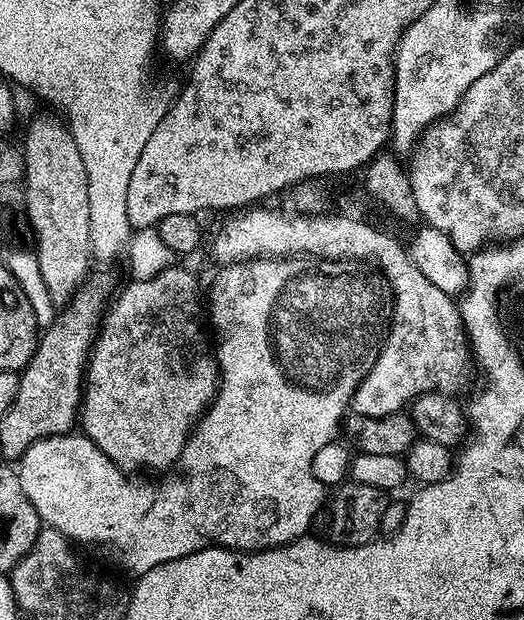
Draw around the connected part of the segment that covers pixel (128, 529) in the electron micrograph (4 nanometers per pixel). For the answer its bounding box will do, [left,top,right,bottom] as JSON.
[16,258,387,577]

